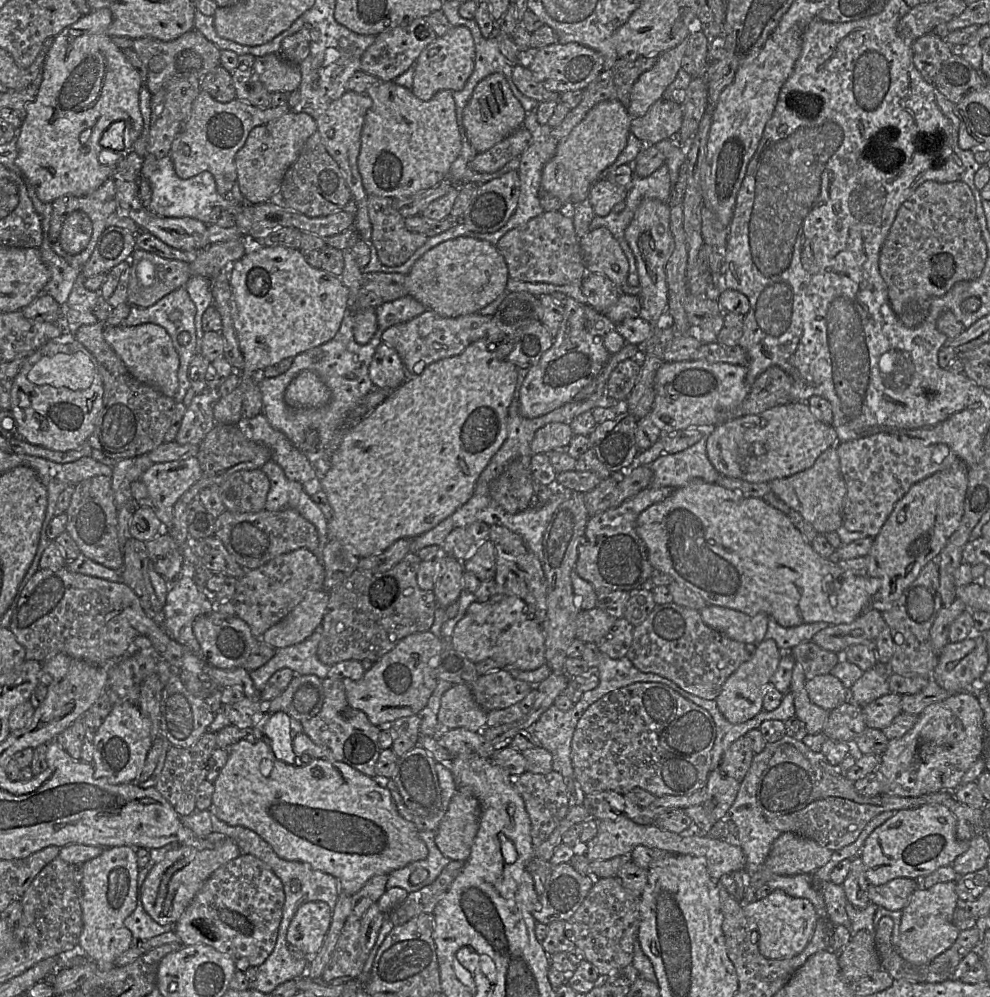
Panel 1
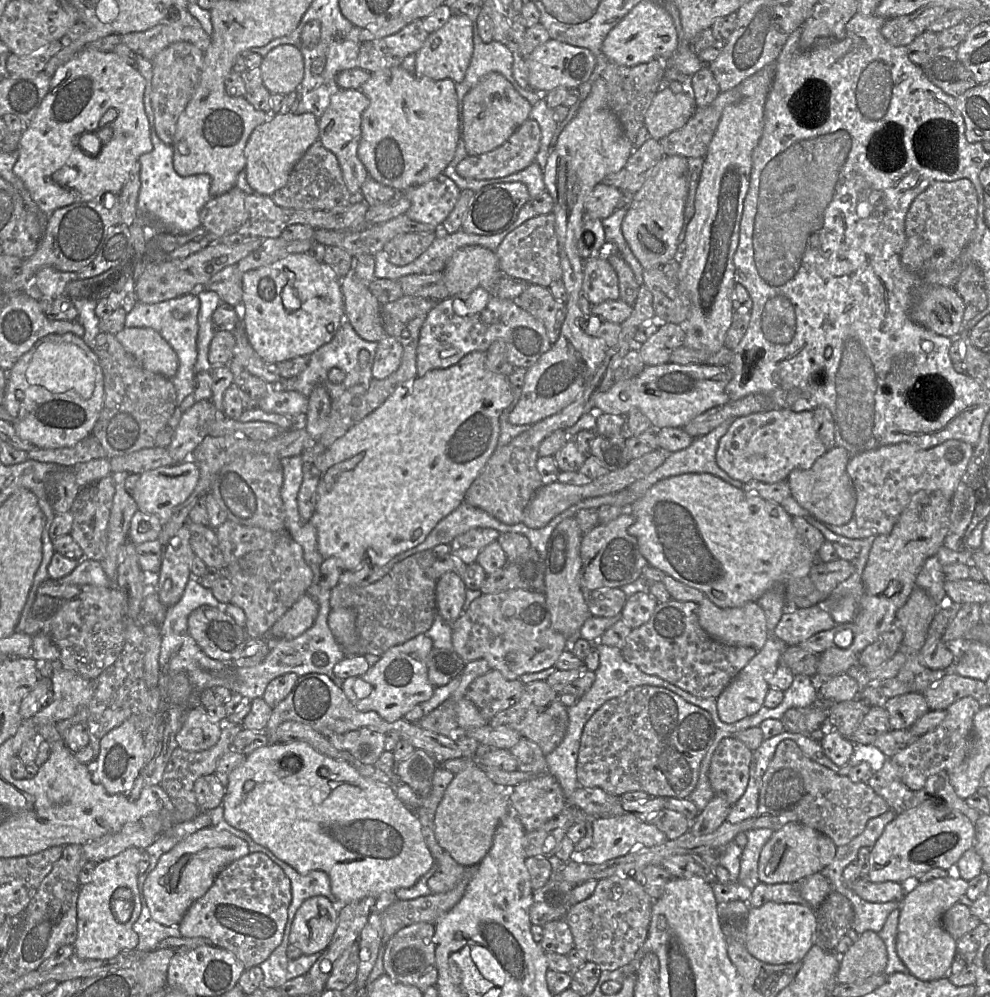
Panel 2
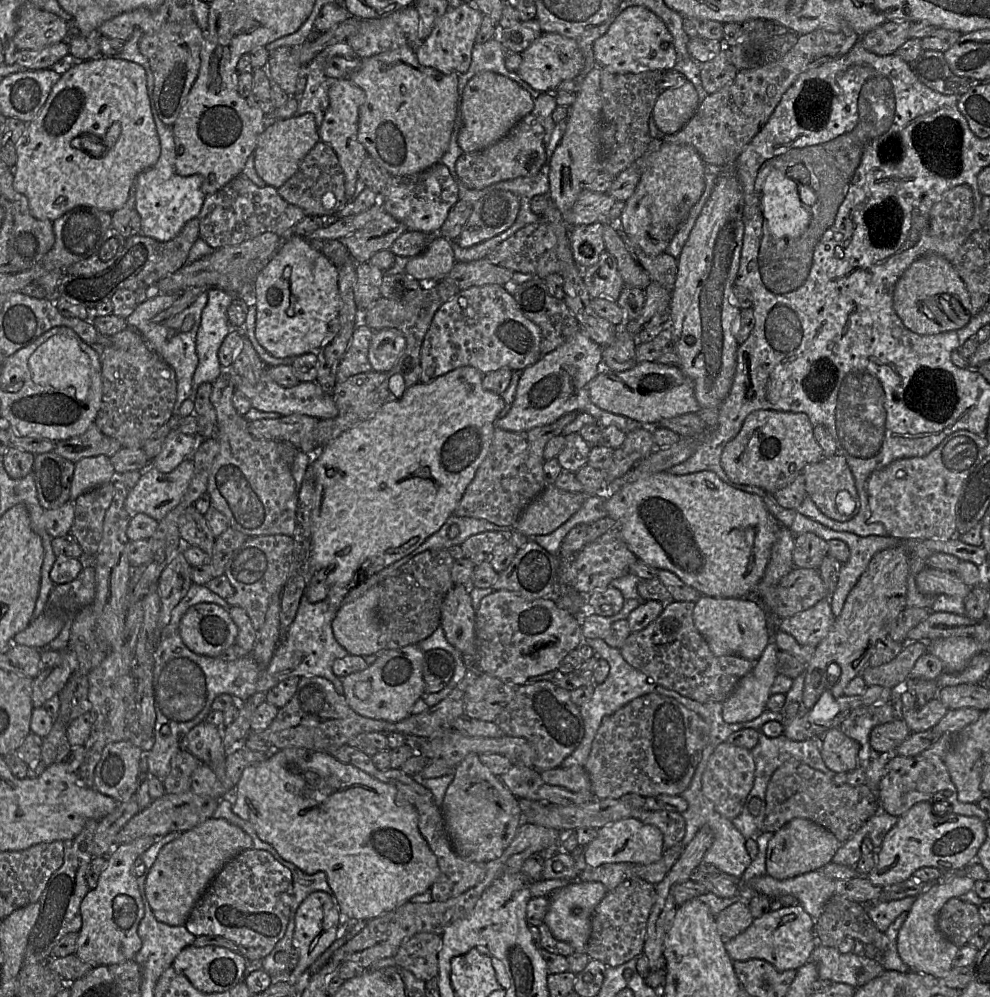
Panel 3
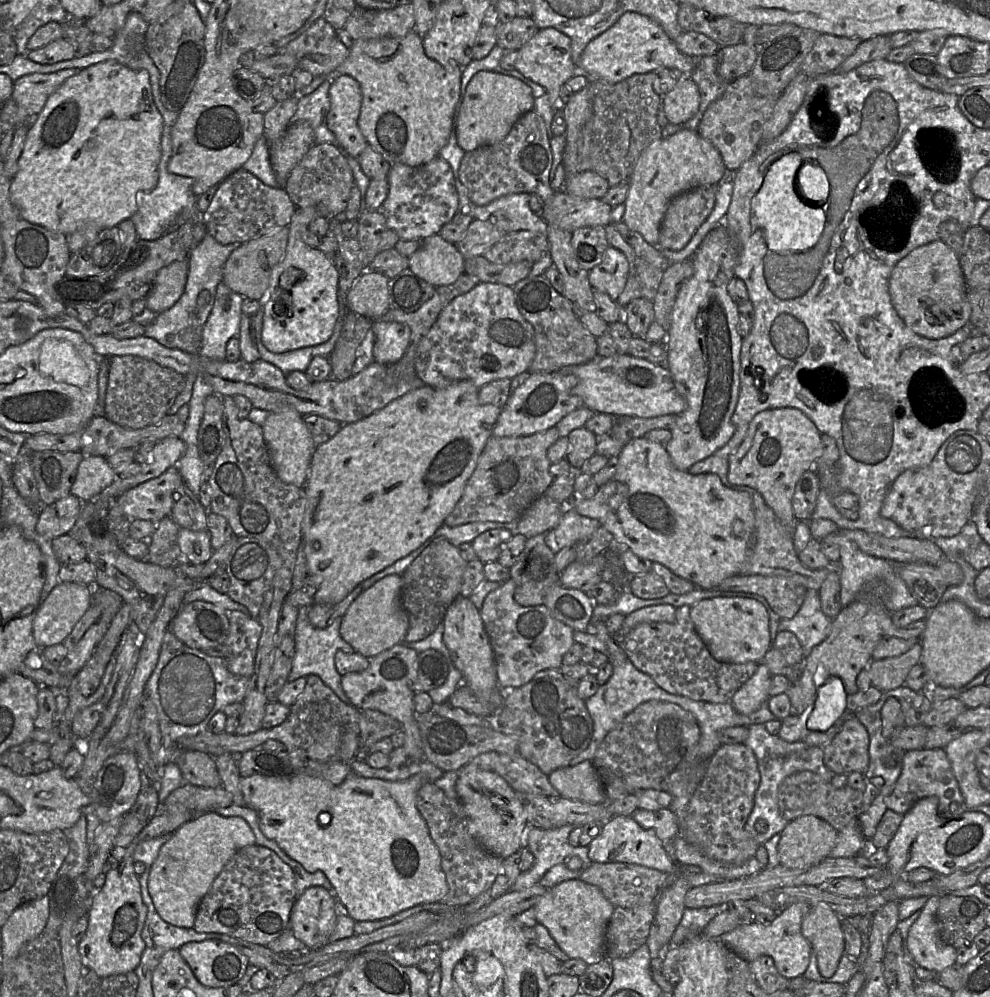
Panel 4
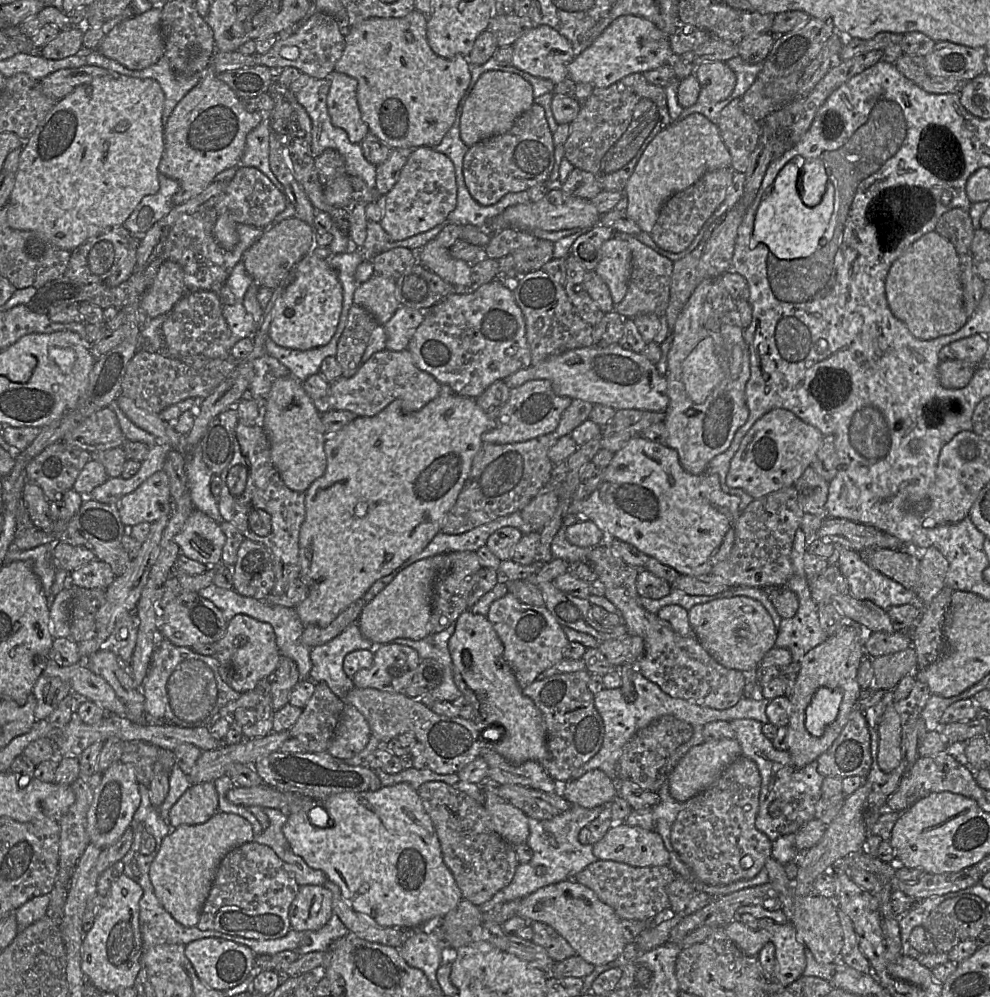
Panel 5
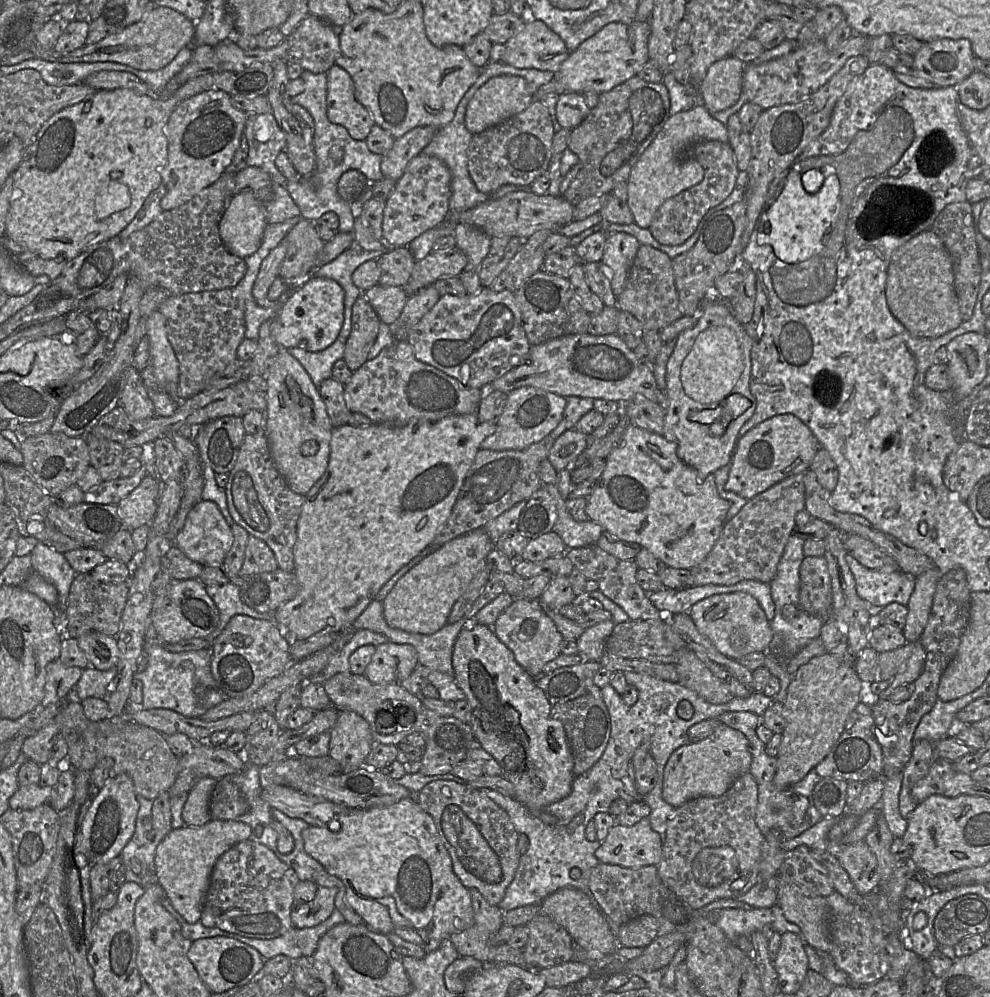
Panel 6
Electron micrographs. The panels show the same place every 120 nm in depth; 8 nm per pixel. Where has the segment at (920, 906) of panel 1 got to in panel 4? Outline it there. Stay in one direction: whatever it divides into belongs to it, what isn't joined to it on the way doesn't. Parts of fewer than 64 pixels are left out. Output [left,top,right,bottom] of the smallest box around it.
[907,896,956,973]

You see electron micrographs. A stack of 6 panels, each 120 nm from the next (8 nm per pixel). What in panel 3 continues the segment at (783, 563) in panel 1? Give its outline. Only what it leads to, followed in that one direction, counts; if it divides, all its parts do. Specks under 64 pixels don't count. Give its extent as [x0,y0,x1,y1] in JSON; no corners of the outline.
[605,470,782,598]

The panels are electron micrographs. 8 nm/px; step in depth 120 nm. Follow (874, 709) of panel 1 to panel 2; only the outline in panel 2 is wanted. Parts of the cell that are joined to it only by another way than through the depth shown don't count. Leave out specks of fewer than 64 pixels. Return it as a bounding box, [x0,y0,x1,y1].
[882,692,930,730]

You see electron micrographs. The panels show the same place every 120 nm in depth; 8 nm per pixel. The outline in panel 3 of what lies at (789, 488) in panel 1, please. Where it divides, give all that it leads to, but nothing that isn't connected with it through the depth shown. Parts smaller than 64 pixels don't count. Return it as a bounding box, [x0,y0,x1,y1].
[802,454,859,522]

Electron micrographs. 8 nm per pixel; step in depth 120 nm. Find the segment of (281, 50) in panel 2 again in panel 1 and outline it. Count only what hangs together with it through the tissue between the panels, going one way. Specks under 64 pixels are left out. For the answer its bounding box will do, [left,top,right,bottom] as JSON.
[256,53,301,93]

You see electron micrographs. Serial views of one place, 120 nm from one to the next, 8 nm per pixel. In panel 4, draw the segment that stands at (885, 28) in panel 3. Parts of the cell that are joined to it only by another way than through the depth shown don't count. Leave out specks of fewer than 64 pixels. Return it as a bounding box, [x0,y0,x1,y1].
[834,35,891,73]

